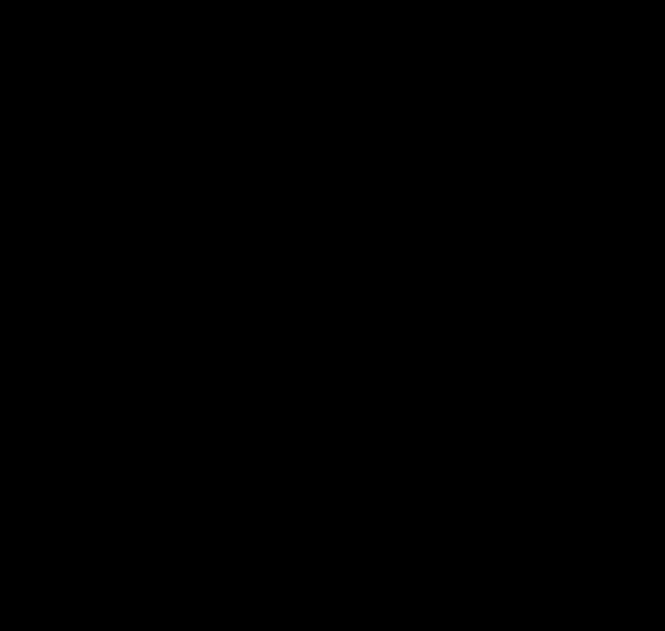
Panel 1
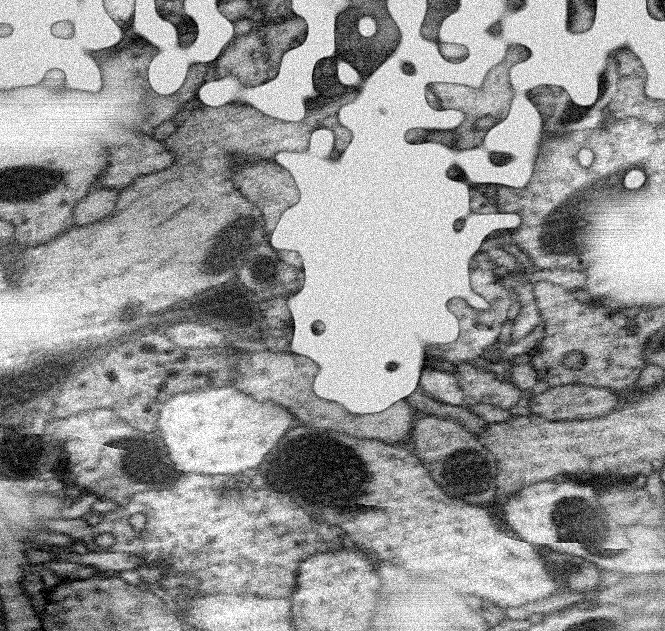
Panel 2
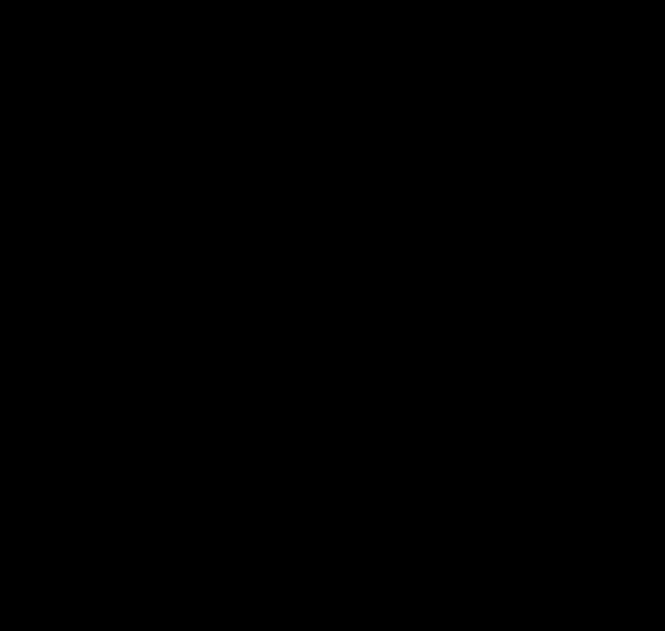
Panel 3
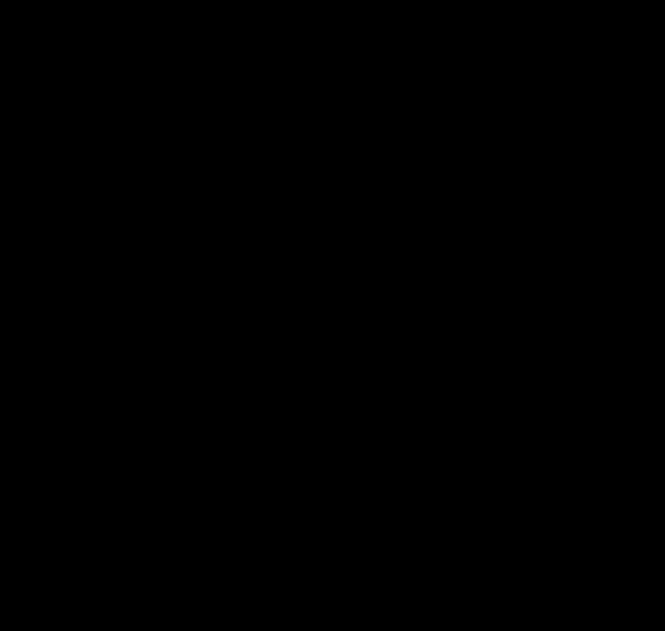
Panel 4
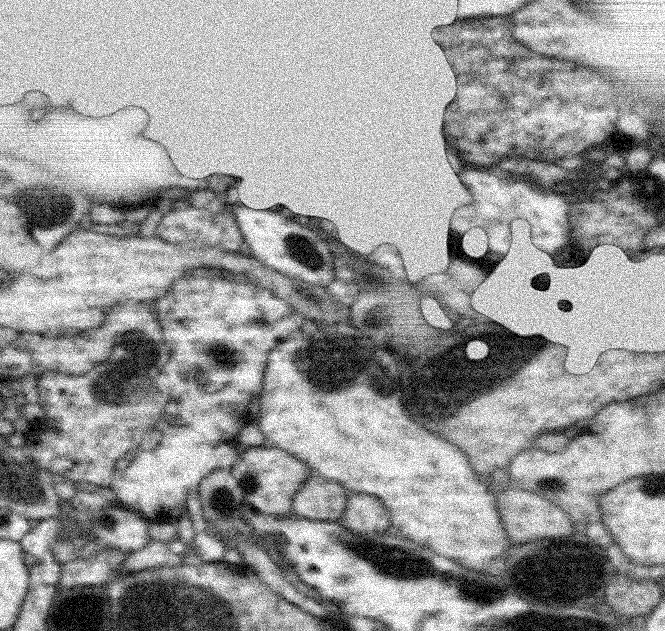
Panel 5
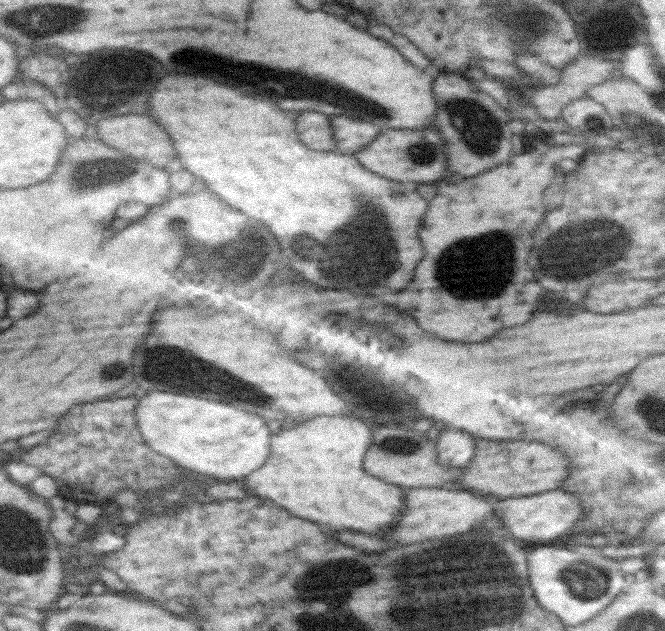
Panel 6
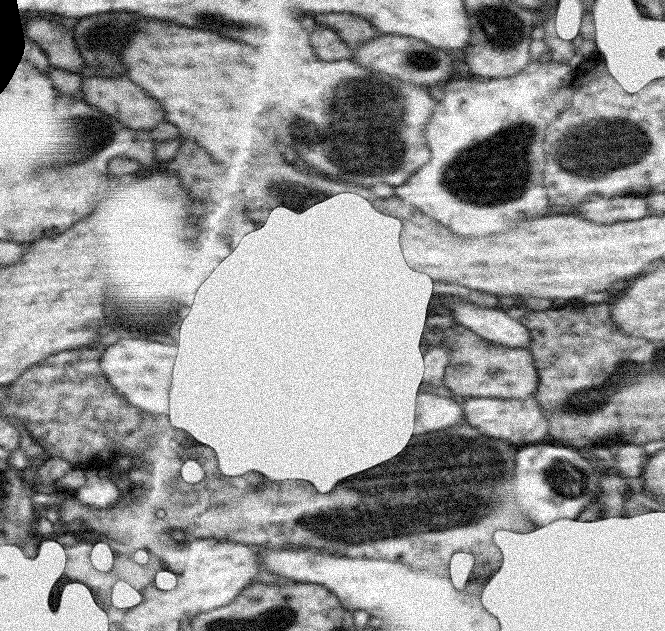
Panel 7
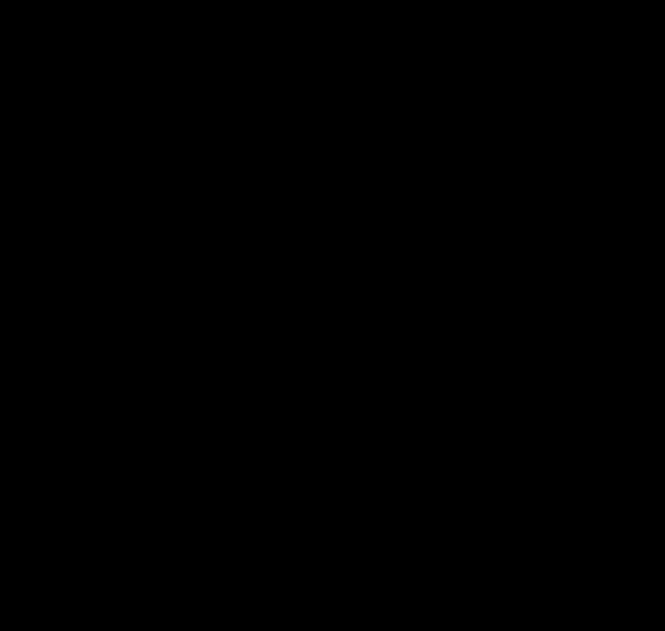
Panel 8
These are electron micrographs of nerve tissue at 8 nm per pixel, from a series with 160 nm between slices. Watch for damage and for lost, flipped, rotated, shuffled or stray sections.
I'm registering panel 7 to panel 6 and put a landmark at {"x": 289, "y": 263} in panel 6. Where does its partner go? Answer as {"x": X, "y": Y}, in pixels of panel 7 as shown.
{"x": 304, "y": 166}

